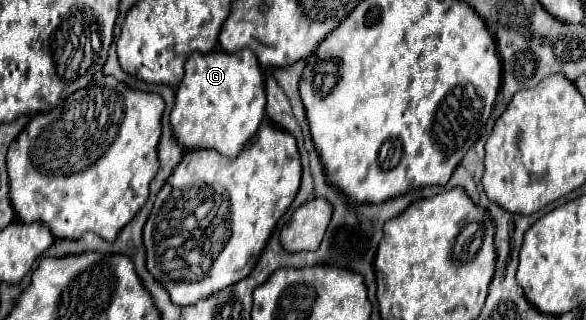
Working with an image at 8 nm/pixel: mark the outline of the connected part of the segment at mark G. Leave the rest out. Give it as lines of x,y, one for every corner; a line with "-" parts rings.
243,49
235,55
223,51
207,55
191,53
175,97
171,127
179,145
185,149
215,149
231,159
235,159
255,135
265,113
263,73
251,49

